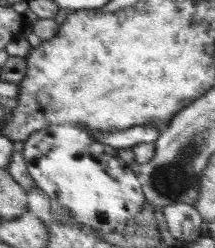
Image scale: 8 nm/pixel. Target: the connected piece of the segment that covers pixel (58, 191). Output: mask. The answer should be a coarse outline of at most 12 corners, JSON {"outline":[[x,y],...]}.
{"outline":[[83,127],[23,143],[36,187],[114,232],[143,212],[138,174]]}

